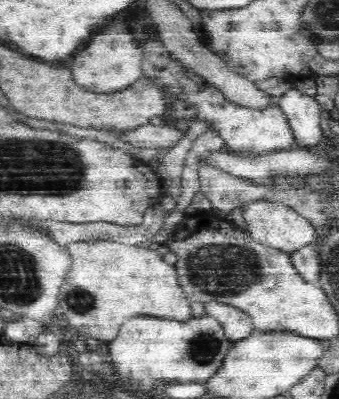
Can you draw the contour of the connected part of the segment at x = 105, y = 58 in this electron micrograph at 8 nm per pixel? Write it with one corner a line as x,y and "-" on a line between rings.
115,25
99,35
95,35
89,41
89,45
83,51
79,51
71,63
75,81
89,91
104,94
124,90
137,79
141,79
143,77
143,73
141,73
141,63
144,61
143,52
133,40
133,34
121,25

